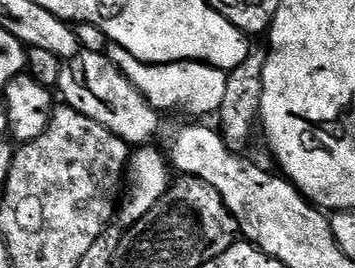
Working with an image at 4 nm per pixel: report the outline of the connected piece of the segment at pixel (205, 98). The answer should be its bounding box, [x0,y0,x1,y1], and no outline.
[108,45,227,118]

